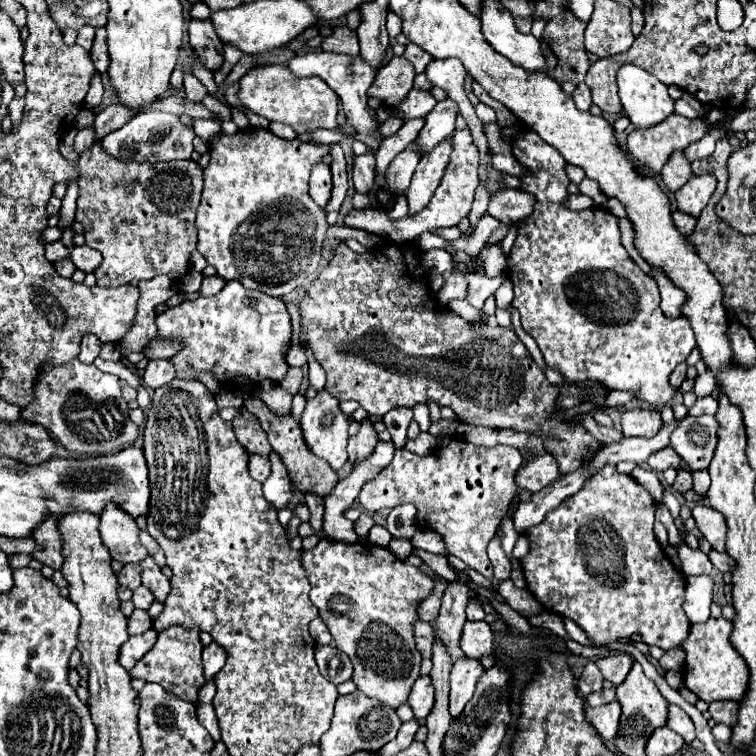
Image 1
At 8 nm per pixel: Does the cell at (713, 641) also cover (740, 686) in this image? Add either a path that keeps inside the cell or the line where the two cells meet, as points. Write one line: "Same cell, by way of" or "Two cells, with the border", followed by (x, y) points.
Same cell, by way of (724, 649)

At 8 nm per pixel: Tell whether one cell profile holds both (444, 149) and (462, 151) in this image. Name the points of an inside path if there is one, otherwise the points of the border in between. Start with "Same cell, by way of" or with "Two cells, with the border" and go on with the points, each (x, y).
Two cells, with the border (408, 217), (416, 216), (419, 212), (422, 212), (431, 201), (435, 190), (439, 187), (452, 152), (450, 137)

